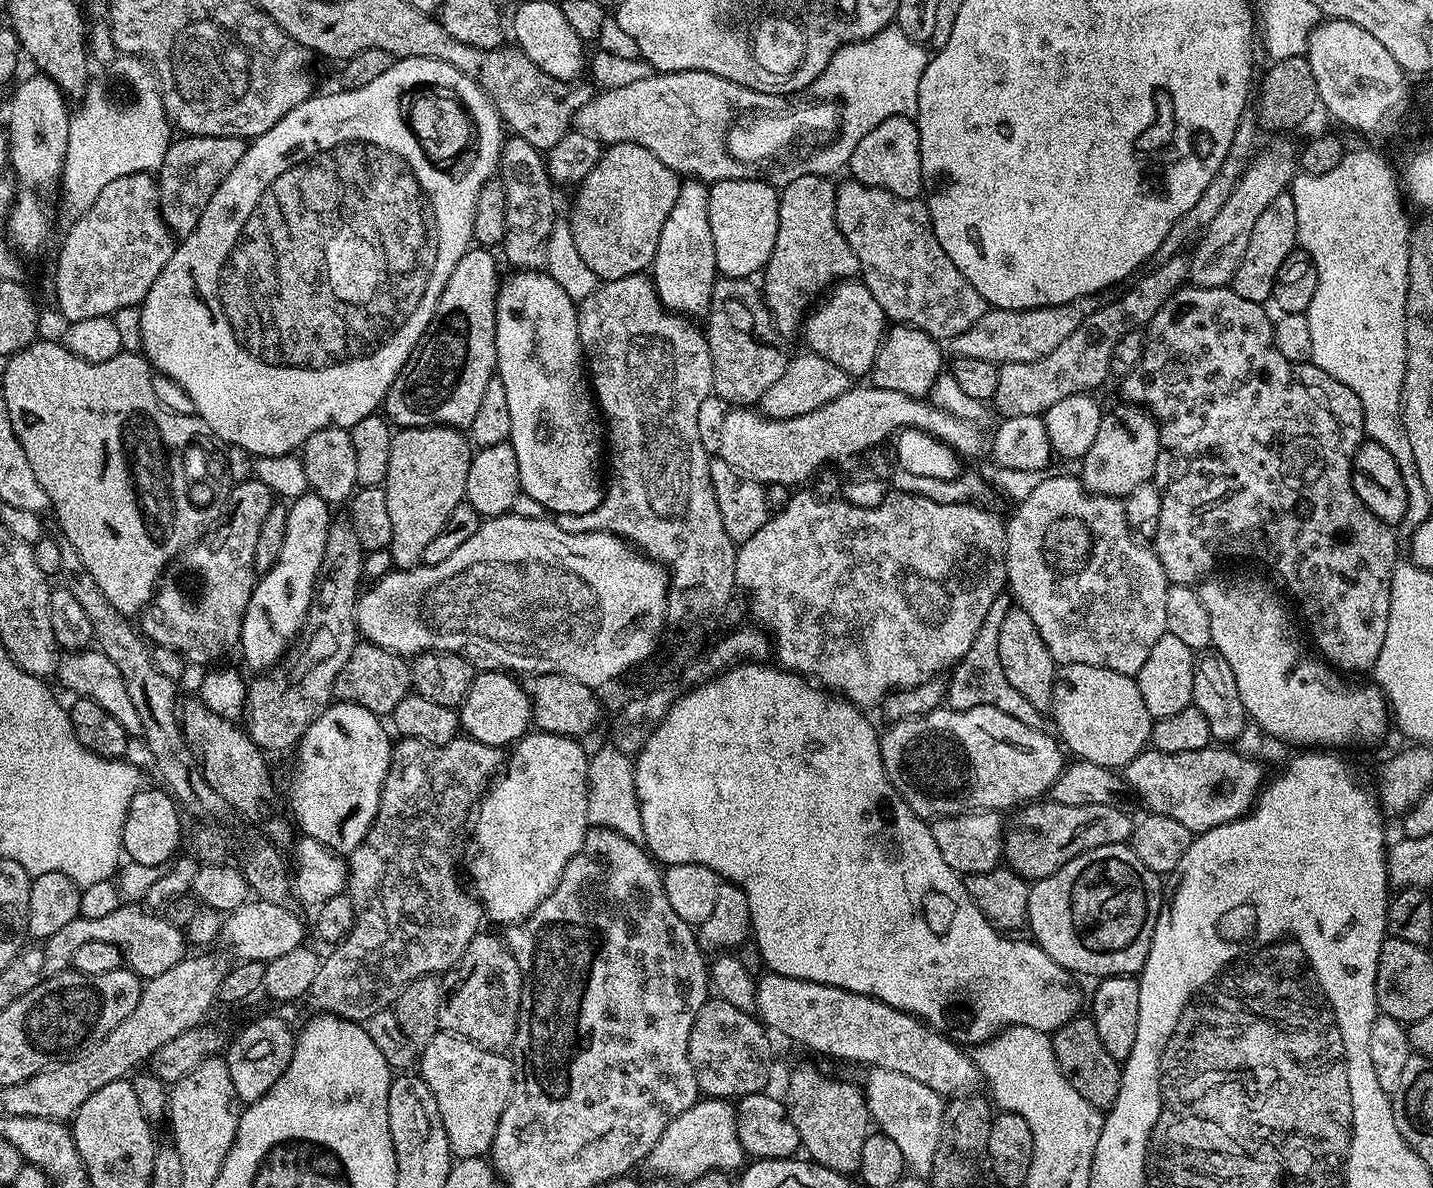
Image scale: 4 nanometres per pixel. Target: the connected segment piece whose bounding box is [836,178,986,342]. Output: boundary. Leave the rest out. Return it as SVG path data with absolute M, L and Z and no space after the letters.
M851 178L845 180L845 184L836 184L838 230L842 230L854 254L858 254L862 283L870 290L870 294L874 294L874 302L882 306L885 317L897 324L914 326L941 342L949 342L964 330L969 330L978 318L982 318L986 305L982 294L978 294L978 290L966 282L962 270L958 270L958 266L950 262L946 250L942 250L932 229L927 203L920 198L898 198L886 190L866 186Z

